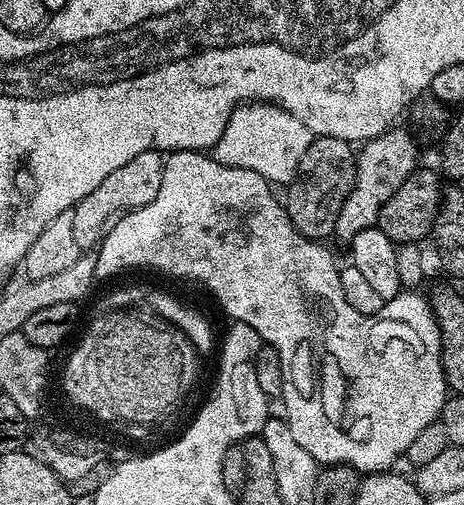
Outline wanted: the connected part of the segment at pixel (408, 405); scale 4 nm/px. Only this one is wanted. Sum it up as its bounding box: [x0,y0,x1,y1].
[95,150,447,475]

